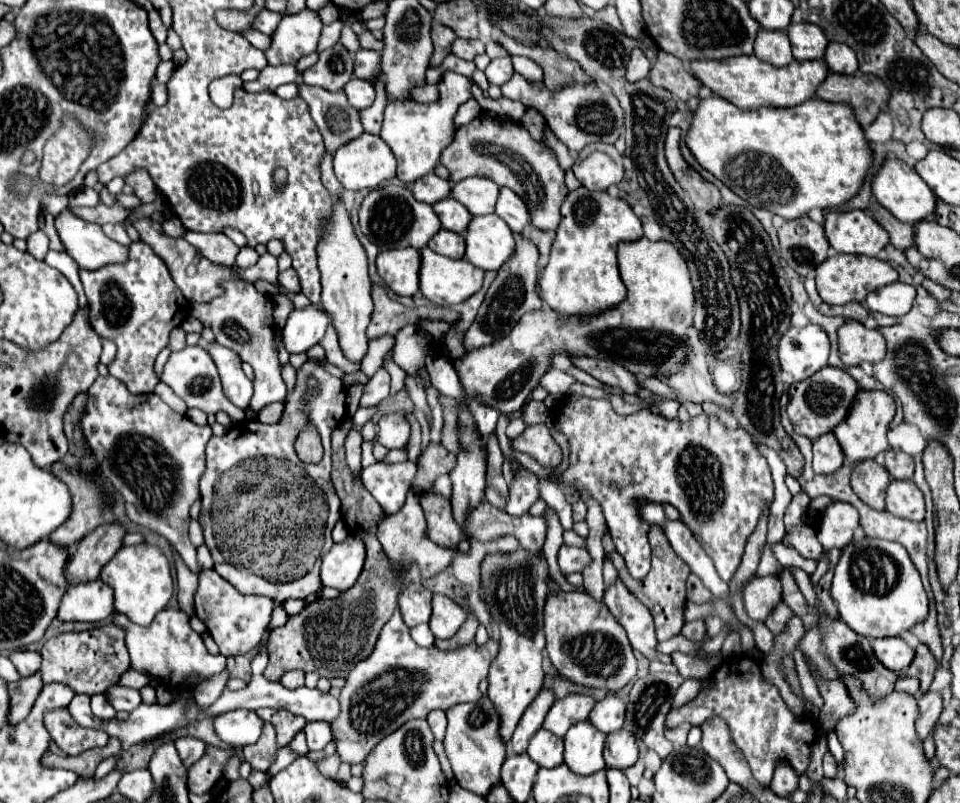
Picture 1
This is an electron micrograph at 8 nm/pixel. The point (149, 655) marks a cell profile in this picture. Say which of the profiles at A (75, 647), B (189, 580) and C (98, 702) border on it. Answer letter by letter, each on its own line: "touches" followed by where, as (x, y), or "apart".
A: touches (124, 641)
B: touches (184, 612)
C: apart

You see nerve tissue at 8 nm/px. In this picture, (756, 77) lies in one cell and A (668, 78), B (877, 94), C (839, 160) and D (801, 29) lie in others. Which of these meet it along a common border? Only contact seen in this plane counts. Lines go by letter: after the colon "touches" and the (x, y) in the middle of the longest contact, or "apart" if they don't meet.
A: touches (692, 74)
B: touches (820, 84)
C: touches (757, 107)
D: touches (808, 59)

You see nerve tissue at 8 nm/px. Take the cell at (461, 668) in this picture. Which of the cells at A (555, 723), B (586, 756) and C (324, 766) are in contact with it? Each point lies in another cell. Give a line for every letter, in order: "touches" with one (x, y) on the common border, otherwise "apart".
A: apart
B: apart
C: touches (338, 757)

